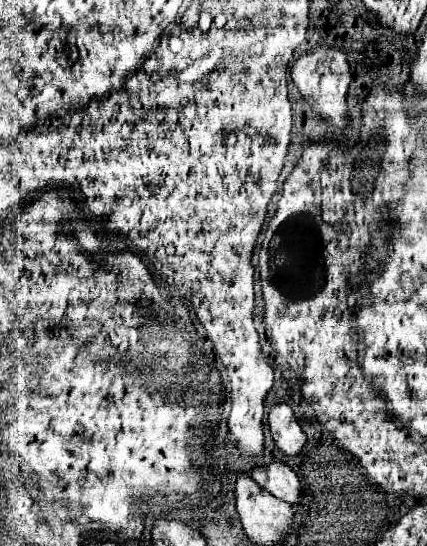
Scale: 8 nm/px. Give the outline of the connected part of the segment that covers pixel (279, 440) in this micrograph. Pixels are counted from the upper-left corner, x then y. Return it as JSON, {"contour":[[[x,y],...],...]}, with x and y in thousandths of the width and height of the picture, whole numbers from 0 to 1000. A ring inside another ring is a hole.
{"contour":[[[672,740],[635,744],[635,755],[630,755],[630,788],[635,788],[644,817],[663,832],[672,832],[672,835],[705,832],[710,817],[719,813],[719,799],[705,788],[686,751]]]}

